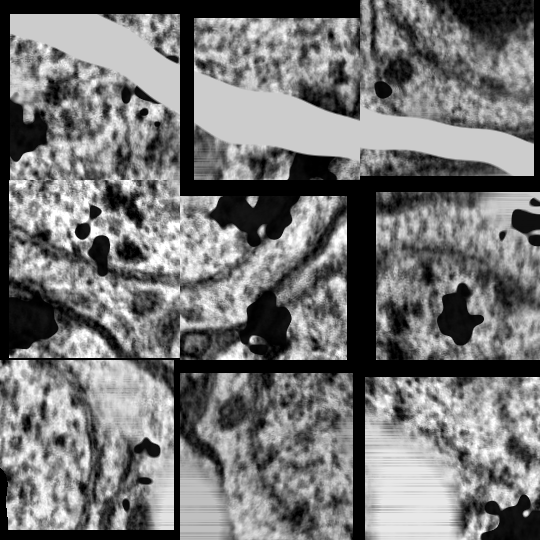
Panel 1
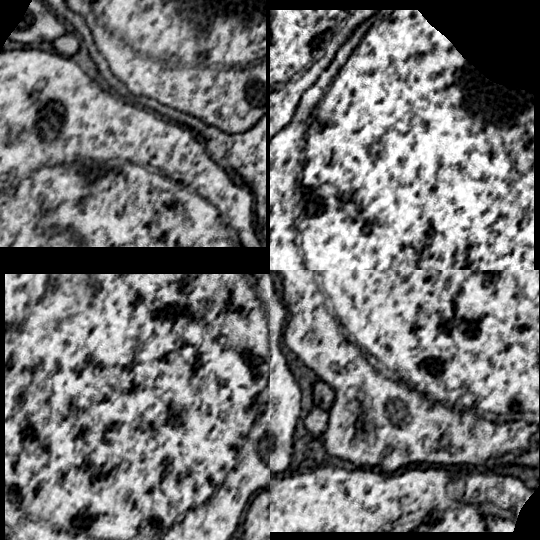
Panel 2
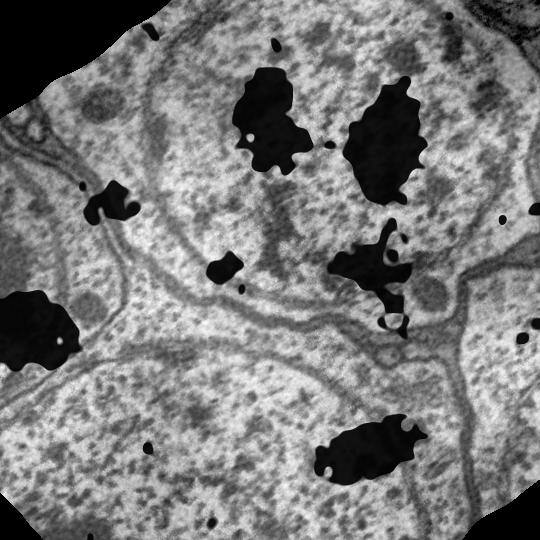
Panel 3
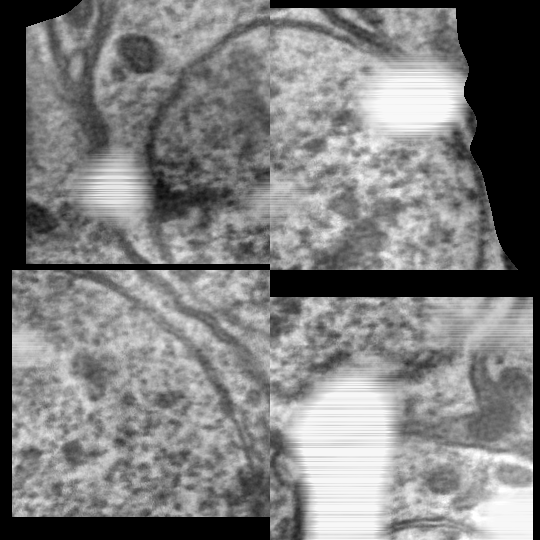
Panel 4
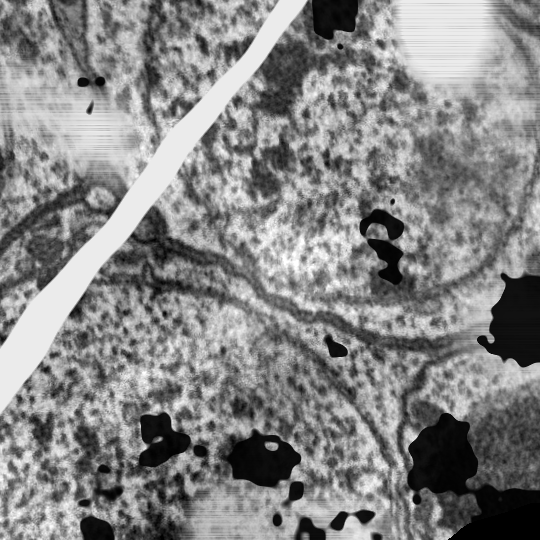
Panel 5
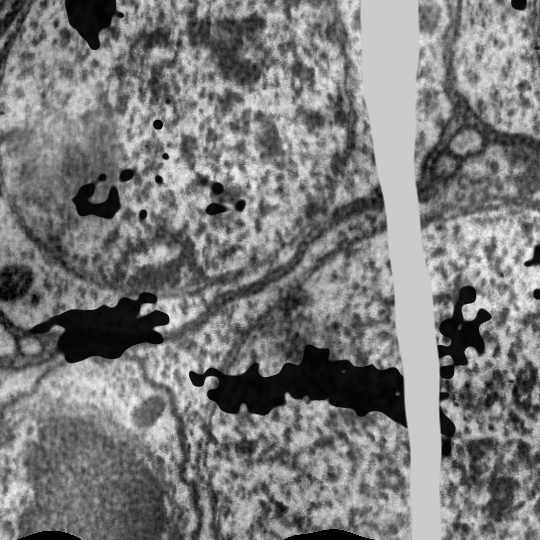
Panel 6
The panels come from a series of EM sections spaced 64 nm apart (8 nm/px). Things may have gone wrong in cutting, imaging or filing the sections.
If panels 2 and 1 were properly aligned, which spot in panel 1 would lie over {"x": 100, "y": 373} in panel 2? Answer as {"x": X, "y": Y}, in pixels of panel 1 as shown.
{"x": 422, "y": 434}

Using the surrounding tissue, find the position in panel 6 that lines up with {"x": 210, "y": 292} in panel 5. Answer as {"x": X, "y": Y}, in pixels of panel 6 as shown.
{"x": 354, "y": 239}

